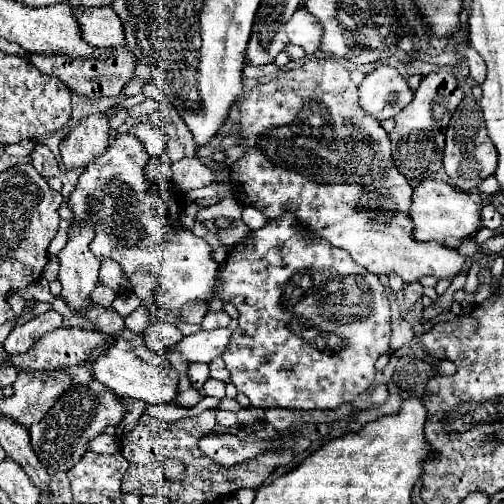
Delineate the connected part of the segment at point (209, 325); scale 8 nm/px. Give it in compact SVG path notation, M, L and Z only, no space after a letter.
M209 310L209 314L205 314L205 318L203 318L203 322L201 322L201 328L203 328L203 330L227 328L227 326L229 326L229 322L231 322L231 318L229 318L223 310L219 310L219 312Z

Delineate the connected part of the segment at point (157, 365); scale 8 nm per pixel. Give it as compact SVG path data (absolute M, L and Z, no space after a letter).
M123 330L117 336L115 344L105 350L99 358L95 358L91 364L91 374L95 380L111 388L115 394L123 398L143 400L147 404L169 404L177 396L177 382L179 376L169 364L169 360L145 346L145 340L141 334L135 334L131 330Z

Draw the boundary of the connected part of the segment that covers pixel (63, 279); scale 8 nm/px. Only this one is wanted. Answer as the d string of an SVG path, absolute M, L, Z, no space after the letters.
M83 222L83 224L73 224L69 228L69 242L67 246L59 252L59 262L61 262L61 268L59 268L59 282L63 286L61 290L61 298L67 302L67 306L73 310L73 312L79 312L83 314L89 306L93 306L93 300L91 300L91 292L95 290L97 286L97 280L99 280L99 266L101 262L95 258L95 254L89 250L89 242L93 240L93 222Z

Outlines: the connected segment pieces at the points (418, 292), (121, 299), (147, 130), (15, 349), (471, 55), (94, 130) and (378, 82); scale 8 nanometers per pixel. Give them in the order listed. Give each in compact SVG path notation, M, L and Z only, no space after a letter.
M411 282L411 284L405 286L405 296L403 296L405 304L413 306L421 296L423 296L423 286L419 282Z
M129 292L129 294L119 294L119 296L113 300L111 308L115 308L123 317L127 317L133 310L139 308L139 304L141 304L141 300L139 300L133 292Z
M139 122L139 124L131 126L129 134L133 134L135 138L139 138L143 142L149 156L161 158L167 154L167 134L159 126L155 126L151 122Z
M49 310L43 316L37 316L19 328L13 328L3 348L9 354L25 354L25 350L31 350L37 338L41 338L41 334L47 334L49 330L57 330L61 326L63 326L63 316L55 310Z
M471 46L465 48L463 58L465 58L467 66L469 66L471 76L477 80L477 84L481 84L481 82L485 80L485 60L483 60L483 58L477 54L477 50L473 50Z
M105 114L87 116L59 144L61 162L67 170L93 164L109 146L109 120Z
M391 66L373 70L359 88L359 104L375 120L387 120L399 114L413 100L413 90L407 80Z

